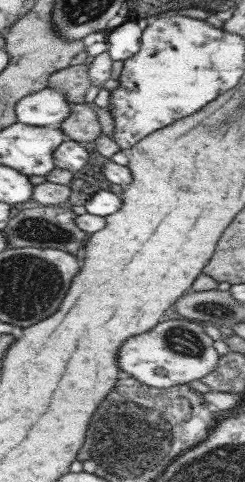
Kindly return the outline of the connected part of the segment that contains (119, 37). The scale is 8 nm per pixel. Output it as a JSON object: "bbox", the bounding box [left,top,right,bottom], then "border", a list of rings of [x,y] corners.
{"bbox":[107,18,144,61],"border":[[[135,18],[109,33],[107,46],[113,60],[125,61],[132,55],[140,53],[143,29],[144,22]]]}

